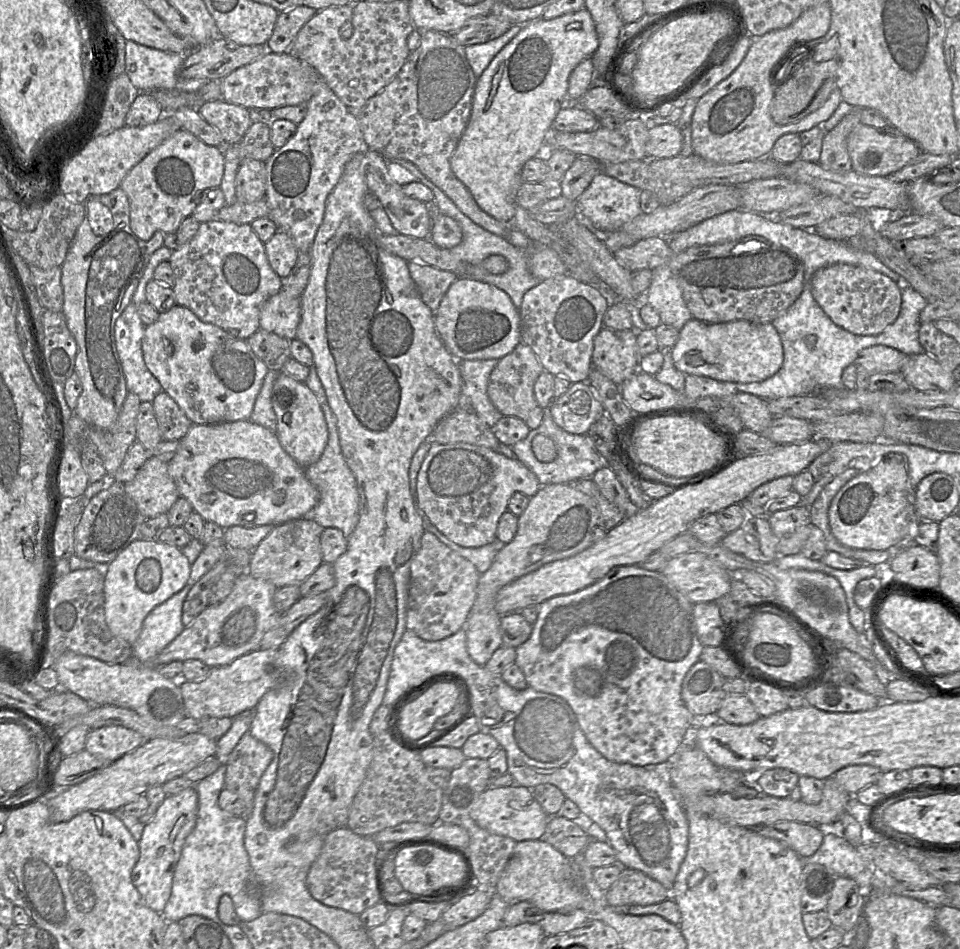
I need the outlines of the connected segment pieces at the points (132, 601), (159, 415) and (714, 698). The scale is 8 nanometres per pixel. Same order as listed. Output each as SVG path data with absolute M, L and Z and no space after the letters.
M137 539L131 542L109 563L108 571L104 576L104 613L111 633L133 646L141 632L145 617L156 606L182 590L190 580L190 572L191 564L180 548L157 539Z
M163 390L152 401L162 440L180 440L192 422L177 403Z
M697 661L685 675L681 698L694 715L717 713L727 696L724 690L726 678L706 662Z

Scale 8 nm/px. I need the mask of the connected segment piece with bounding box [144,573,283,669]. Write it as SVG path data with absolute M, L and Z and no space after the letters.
M248 573L237 576L231 593L223 602L208 606L150 663L144 665L158 669L173 661L197 659L215 668L257 650L264 635L277 626L283 613L274 604L277 589L272 583Z

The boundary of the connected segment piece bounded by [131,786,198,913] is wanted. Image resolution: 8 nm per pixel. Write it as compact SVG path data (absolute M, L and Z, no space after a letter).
M191 786L178 794L167 795L152 820L144 827L138 842L140 857L131 878L144 903L155 912L162 913L170 898L174 871L185 839L196 824L197 811L198 794L195 787Z

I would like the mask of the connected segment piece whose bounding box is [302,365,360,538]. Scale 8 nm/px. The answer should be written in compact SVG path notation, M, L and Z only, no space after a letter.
M311 365L309 370L309 375L305 383L316 396L323 411L328 429L328 441L319 460L305 468L306 478L319 492L319 501L302 518L306 520L313 520L323 528L338 528L343 532L345 537L348 538L354 531L359 520L360 496L357 481L342 454L340 437L337 428L337 419L328 404L327 396L318 377L316 368L314 365Z

